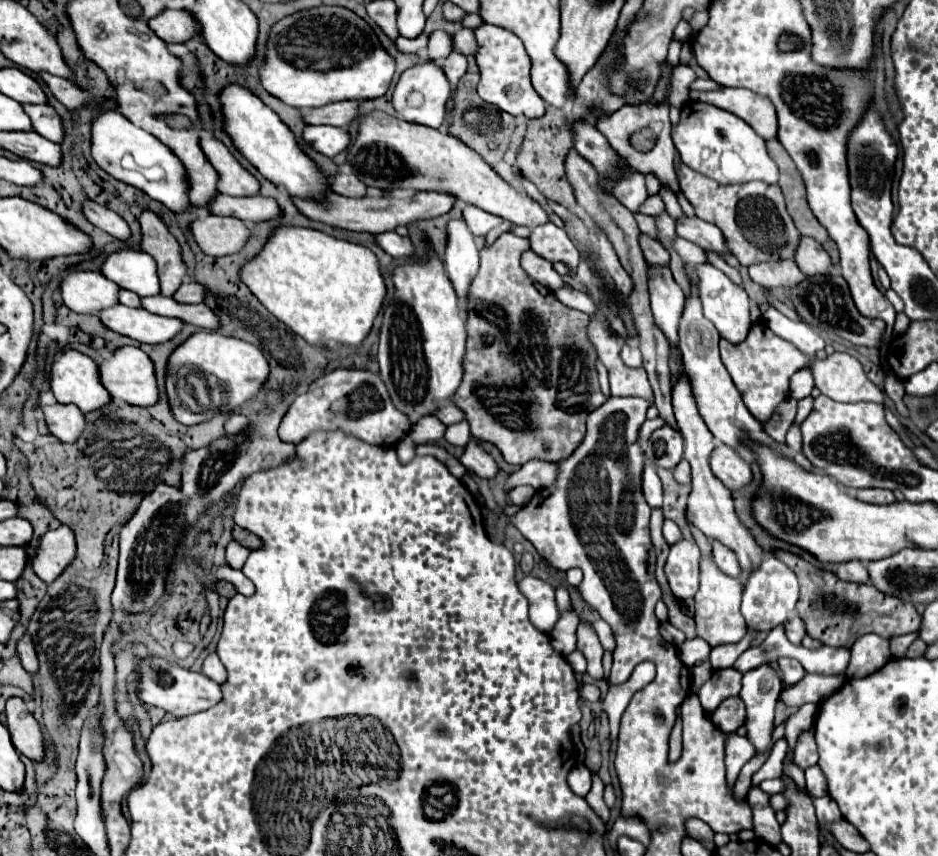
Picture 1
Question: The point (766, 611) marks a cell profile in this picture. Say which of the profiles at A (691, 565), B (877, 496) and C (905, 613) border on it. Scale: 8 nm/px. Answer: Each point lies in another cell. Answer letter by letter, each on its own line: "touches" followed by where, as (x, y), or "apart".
A: apart
B: apart
C: touches (795, 574)

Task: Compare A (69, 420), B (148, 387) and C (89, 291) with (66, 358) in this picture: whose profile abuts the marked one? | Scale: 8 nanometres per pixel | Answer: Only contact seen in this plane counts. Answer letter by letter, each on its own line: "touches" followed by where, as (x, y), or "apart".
A: touches (73, 404)
B: touches (101, 381)
C: apart

